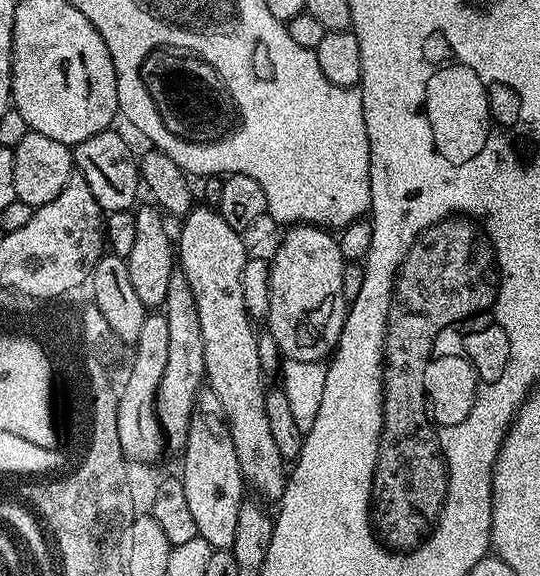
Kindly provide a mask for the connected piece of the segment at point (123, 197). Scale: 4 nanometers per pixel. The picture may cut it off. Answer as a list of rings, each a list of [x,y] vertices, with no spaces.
[[[115,128],[104,129],[74,147],[75,172],[84,176],[94,199],[98,199],[101,209],[108,215],[131,210],[137,204],[136,192],[142,189],[137,154],[132,154],[127,139],[116,132]]]

